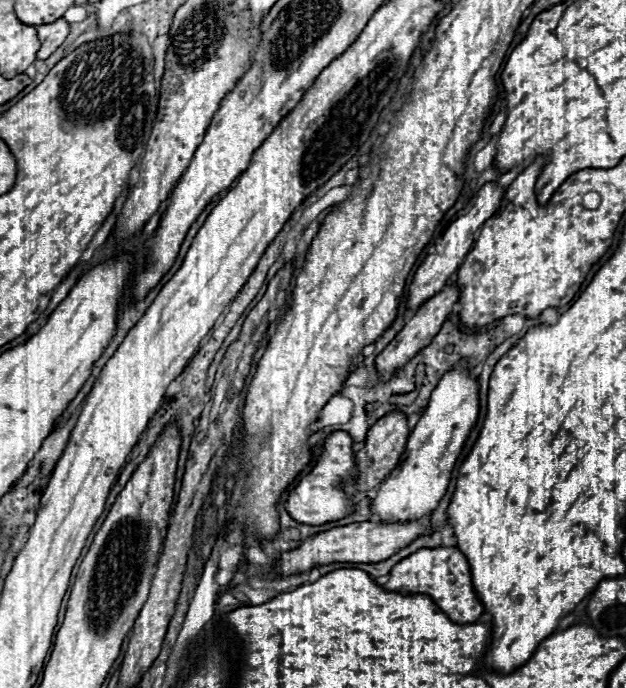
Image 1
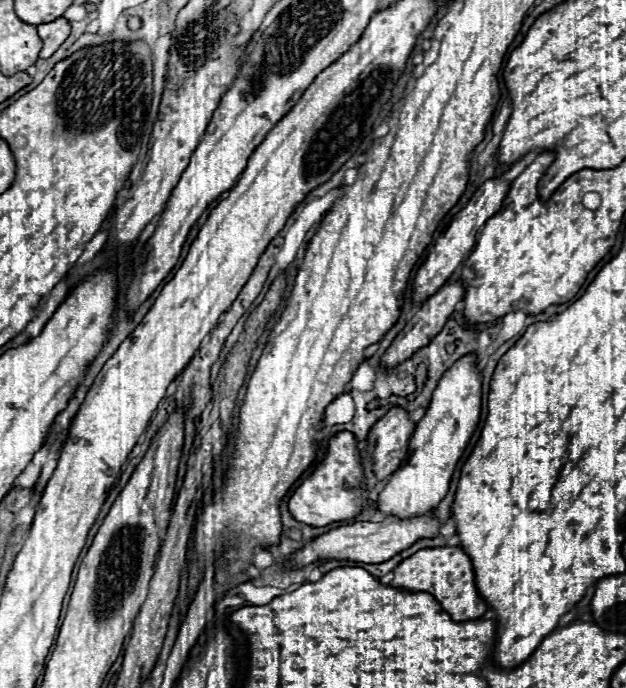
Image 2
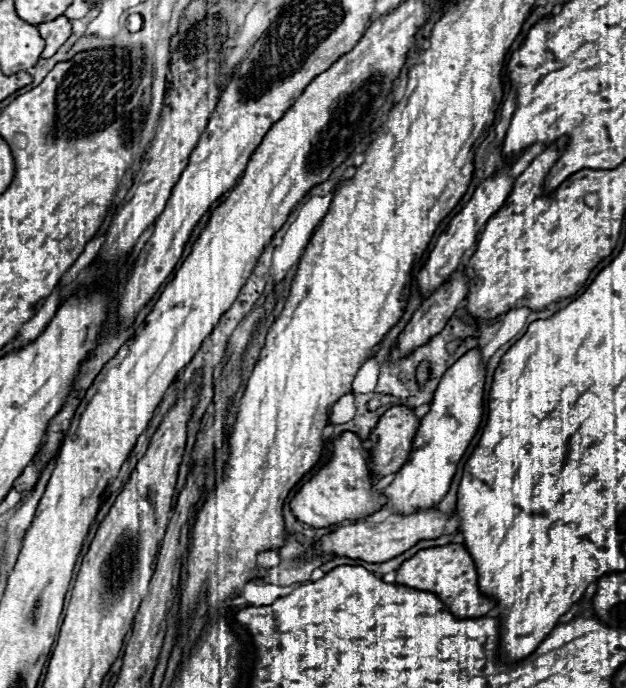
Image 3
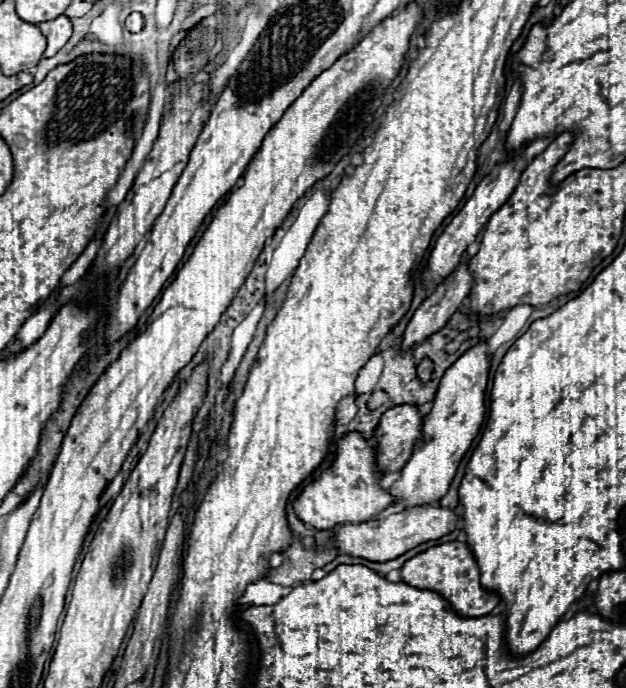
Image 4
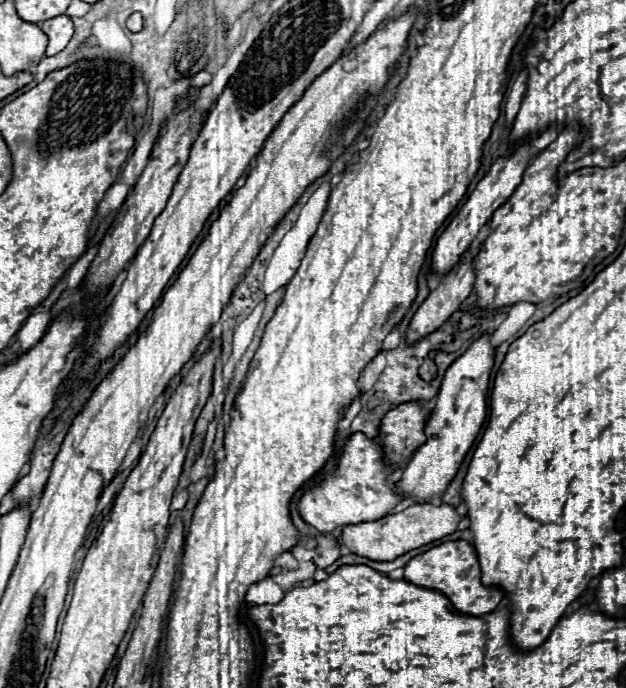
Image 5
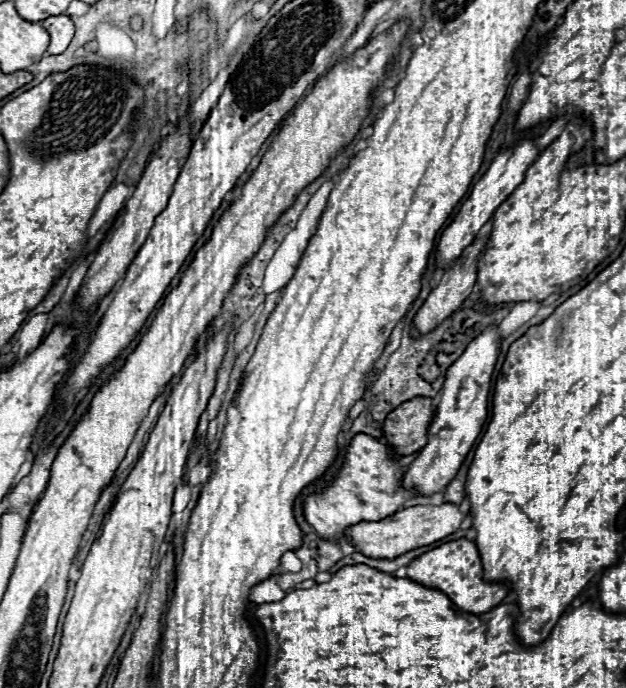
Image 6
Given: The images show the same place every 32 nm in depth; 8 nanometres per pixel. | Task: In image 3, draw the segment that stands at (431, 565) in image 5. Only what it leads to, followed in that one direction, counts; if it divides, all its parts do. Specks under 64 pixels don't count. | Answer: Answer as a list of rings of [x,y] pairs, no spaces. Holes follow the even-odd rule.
[[[446,544],[446,546],[420,550],[416,556],[406,560],[398,568],[396,584],[434,592],[456,618],[480,618],[480,616],[486,616],[496,606],[494,598],[480,592],[476,566],[464,544]]]

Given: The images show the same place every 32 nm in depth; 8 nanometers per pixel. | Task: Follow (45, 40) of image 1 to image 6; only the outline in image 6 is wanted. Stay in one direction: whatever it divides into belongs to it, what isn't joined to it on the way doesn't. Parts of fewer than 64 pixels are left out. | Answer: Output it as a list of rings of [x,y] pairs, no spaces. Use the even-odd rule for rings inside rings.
[[[60,14],[60,16],[50,16],[42,20],[42,26],[50,32],[50,46],[48,54],[60,54],[68,48],[72,36],[74,36],[74,24],[70,16]]]

